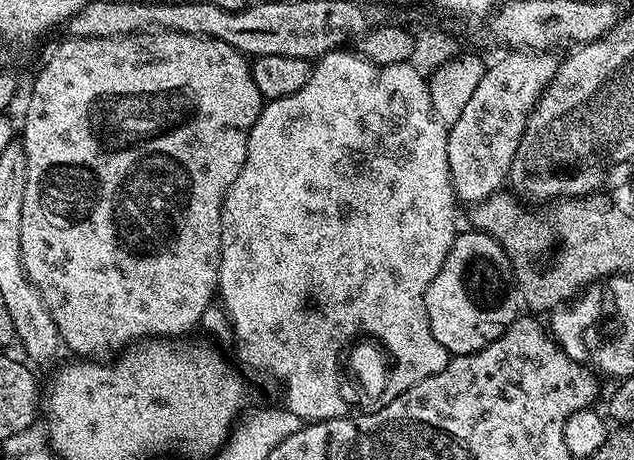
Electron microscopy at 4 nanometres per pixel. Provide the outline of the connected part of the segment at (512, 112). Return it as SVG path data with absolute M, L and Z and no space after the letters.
M509 51L506 52L506 57L498 59L494 65L490 64L485 70L485 74L479 81L478 87L471 93L471 99L467 102L467 107L464 107L462 115L455 120L453 125L448 126L449 138L447 139L447 163L449 164L449 174L451 175L451 183L453 190L457 196L458 202L464 203L466 206L472 207L478 201L487 199L493 193L498 192L508 182L509 172L511 171L511 163L515 159L515 151L519 151L519 139L523 139L523 131L527 127L527 119L531 115L531 111L537 106L537 101L543 95L543 91L551 83L551 79L557 74L558 58L552 52L535 53L532 51Z

